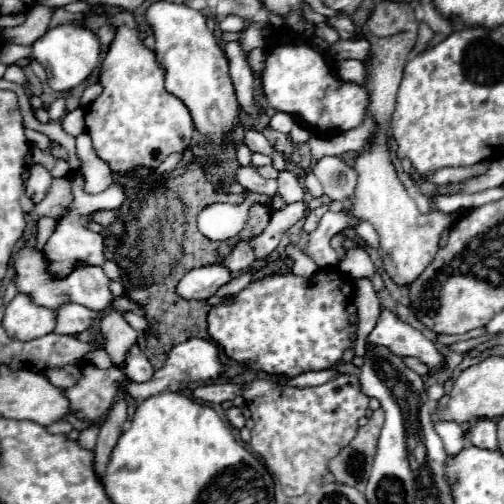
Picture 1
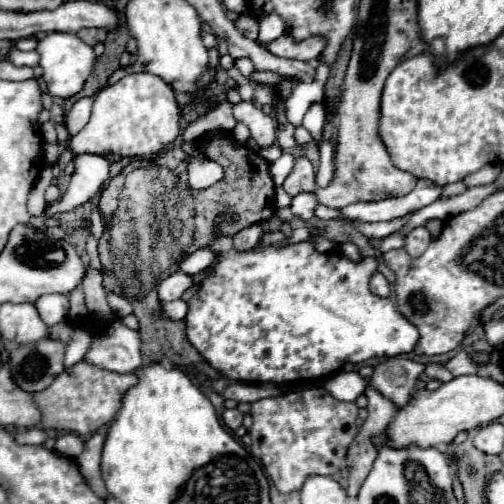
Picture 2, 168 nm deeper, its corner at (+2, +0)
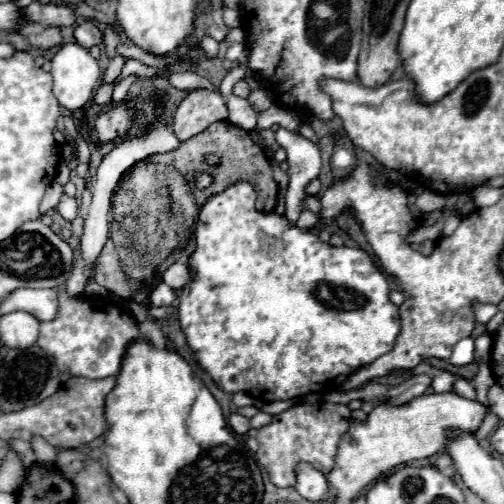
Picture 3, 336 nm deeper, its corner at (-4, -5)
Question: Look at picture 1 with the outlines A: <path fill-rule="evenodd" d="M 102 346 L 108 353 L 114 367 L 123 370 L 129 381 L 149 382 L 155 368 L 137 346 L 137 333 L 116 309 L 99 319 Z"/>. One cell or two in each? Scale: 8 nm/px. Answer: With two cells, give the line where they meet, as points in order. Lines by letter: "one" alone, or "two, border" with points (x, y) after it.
A: two, border (136, 345), (125, 356), (123, 369)

